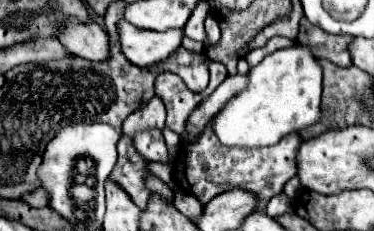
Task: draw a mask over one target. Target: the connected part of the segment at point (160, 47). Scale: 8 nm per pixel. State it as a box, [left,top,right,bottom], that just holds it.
[117,22,185,66]

